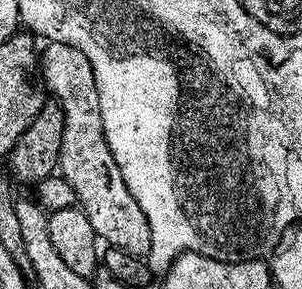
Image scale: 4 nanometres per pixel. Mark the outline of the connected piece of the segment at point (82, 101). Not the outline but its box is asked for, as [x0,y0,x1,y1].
[40,42,152,256]

